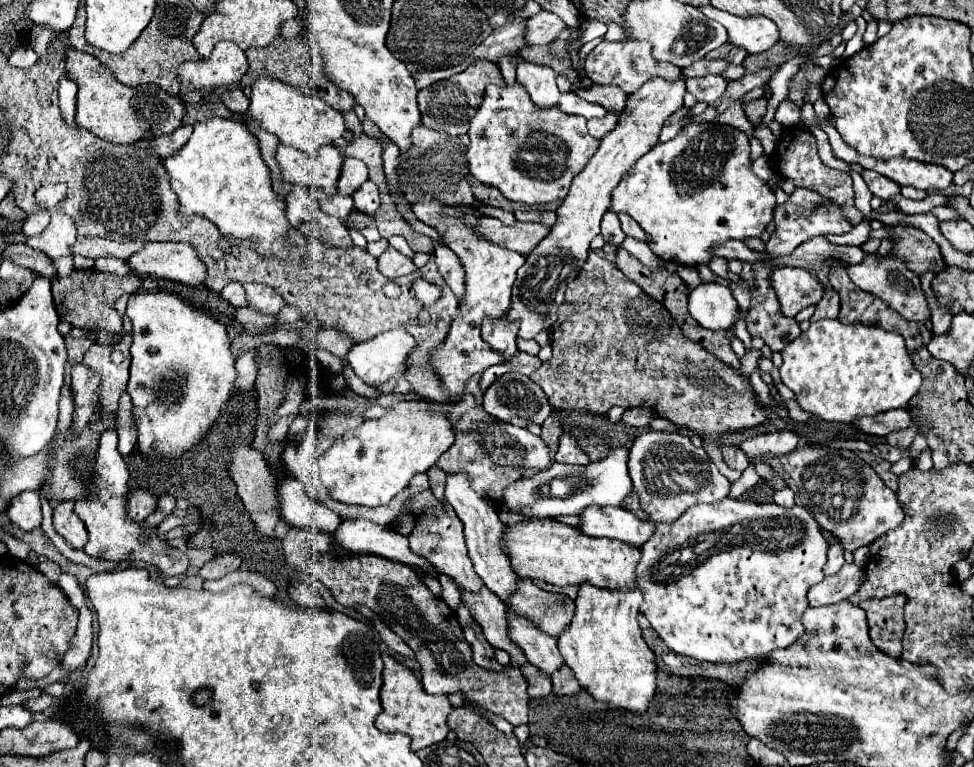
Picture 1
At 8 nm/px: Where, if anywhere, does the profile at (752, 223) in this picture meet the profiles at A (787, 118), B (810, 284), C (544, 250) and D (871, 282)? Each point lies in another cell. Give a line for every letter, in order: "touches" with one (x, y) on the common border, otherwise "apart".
A: apart
B: apart
C: touches (626, 172)
D: apart

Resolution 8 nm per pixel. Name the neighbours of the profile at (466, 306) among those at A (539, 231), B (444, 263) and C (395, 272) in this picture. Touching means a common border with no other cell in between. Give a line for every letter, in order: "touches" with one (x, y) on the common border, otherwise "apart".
A: touches (494, 243)
B: touches (461, 267)
C: apart

